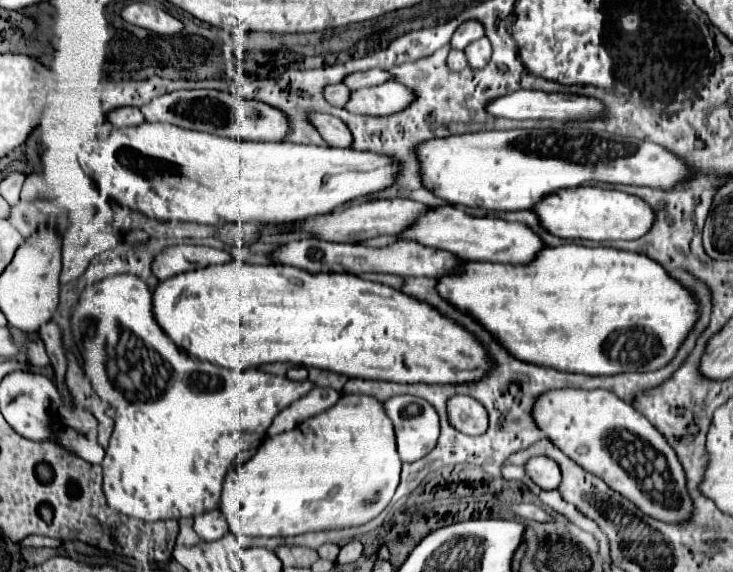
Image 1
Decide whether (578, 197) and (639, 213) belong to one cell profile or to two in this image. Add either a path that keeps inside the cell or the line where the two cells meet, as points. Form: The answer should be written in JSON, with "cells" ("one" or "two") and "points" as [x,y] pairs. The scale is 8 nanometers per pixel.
{"cells":"one","points":[[609,203]]}

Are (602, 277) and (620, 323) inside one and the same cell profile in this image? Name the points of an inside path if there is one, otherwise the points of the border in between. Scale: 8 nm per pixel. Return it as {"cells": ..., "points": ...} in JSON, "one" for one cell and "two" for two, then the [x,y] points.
{"cells":"one","points":[[608,289],[603,311]]}

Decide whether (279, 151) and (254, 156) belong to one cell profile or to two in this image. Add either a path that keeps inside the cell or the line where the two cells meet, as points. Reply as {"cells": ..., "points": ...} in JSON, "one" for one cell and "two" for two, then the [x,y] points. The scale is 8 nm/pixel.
{"cells":"one","points":[[266,159]]}

